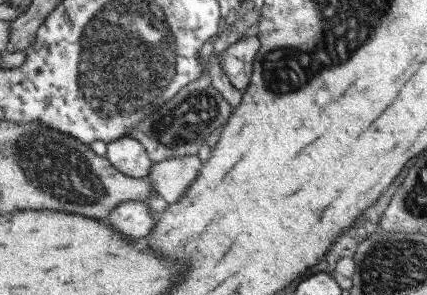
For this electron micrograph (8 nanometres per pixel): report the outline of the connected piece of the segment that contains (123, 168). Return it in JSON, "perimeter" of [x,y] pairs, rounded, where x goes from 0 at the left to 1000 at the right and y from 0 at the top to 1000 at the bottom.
{"perimeter":[[[295,461],[251,488],[248,498],[248,532],[286,586],[316,603],[354,586],[363,549],[349,529],[337,485]]]}

